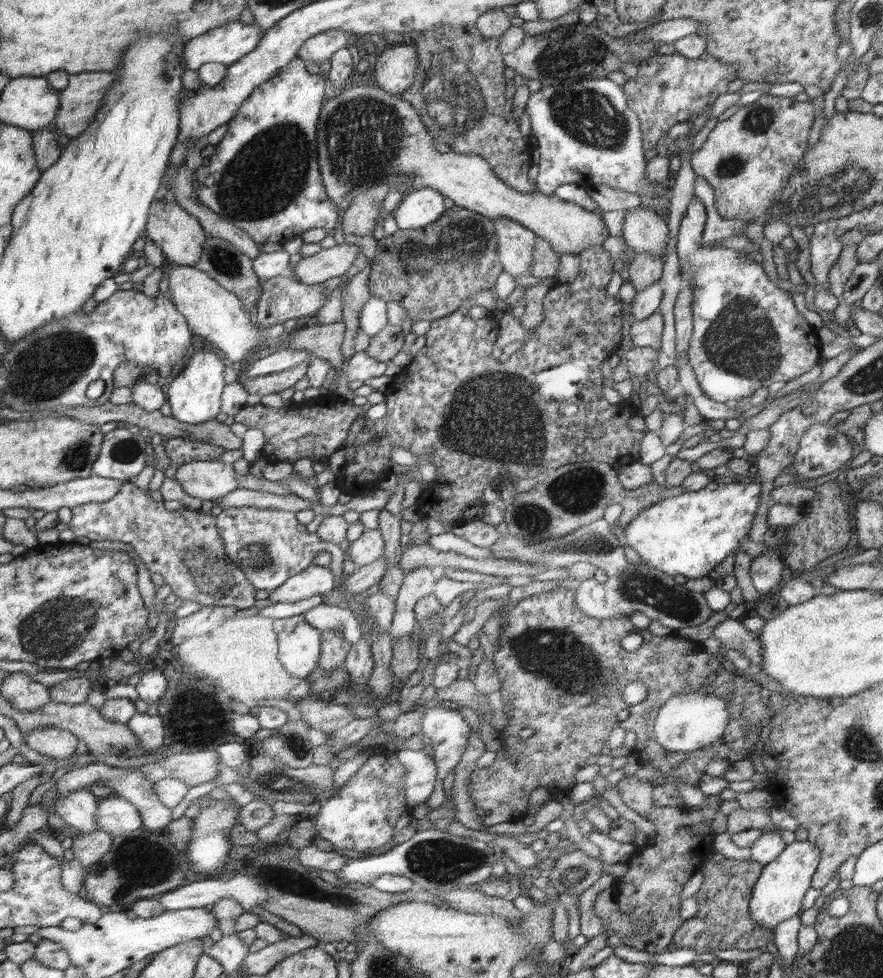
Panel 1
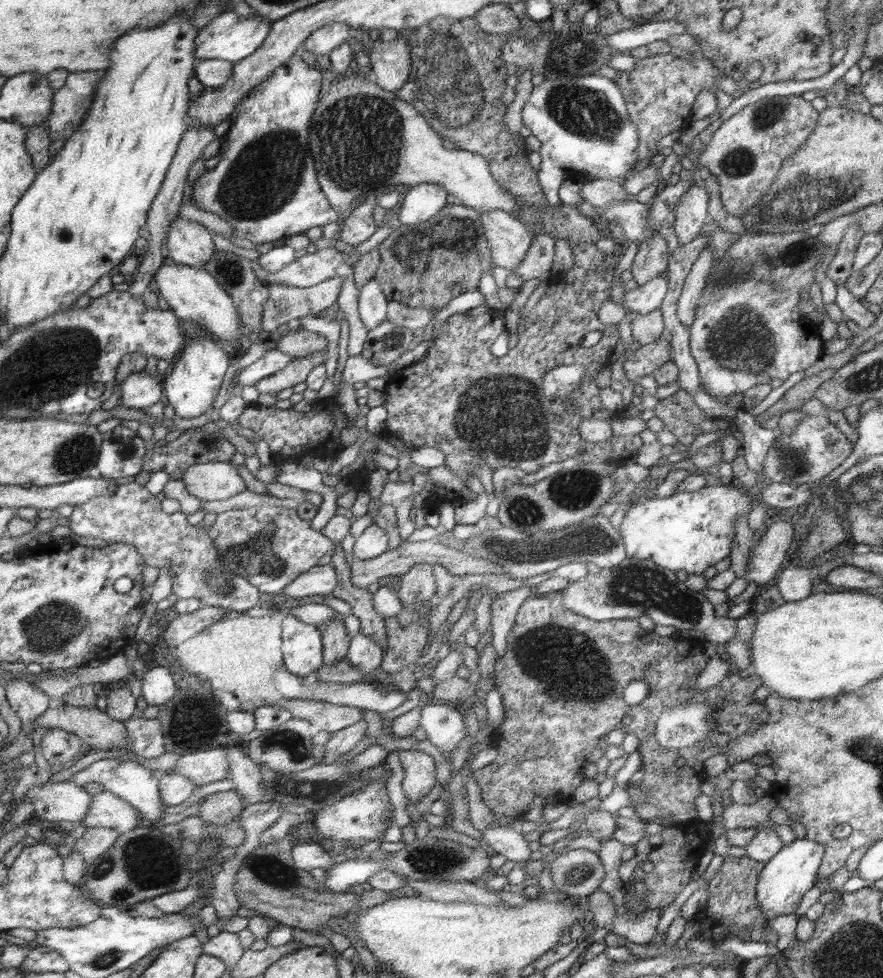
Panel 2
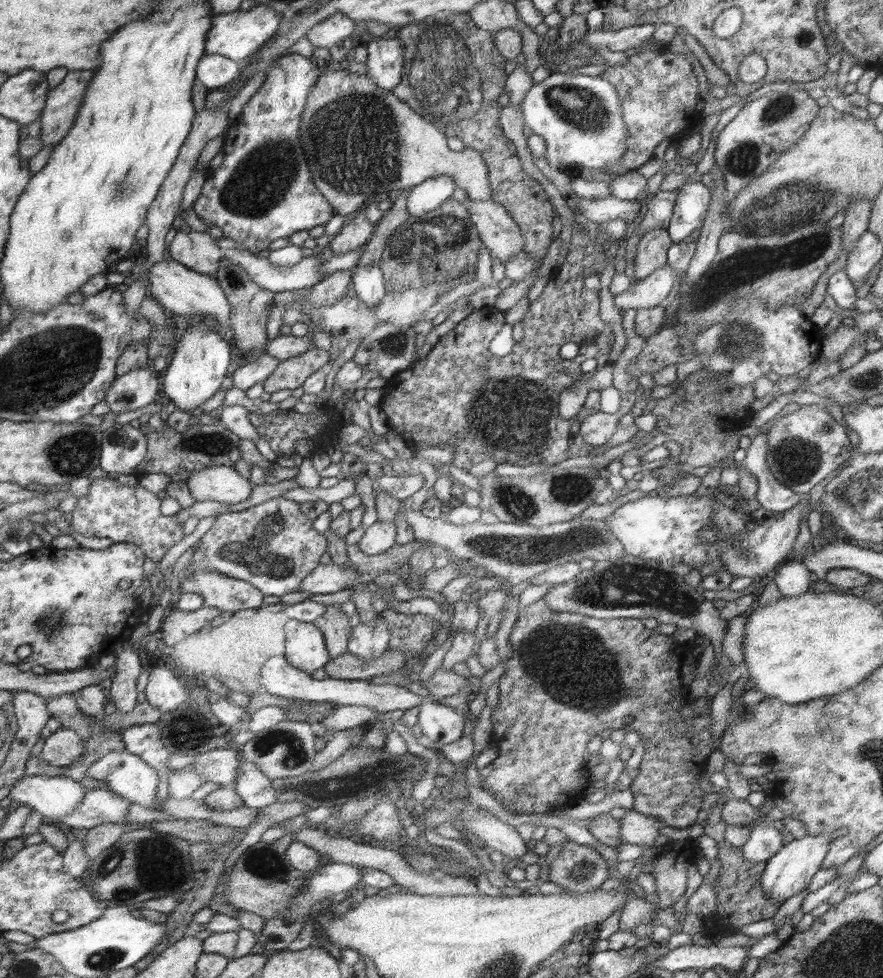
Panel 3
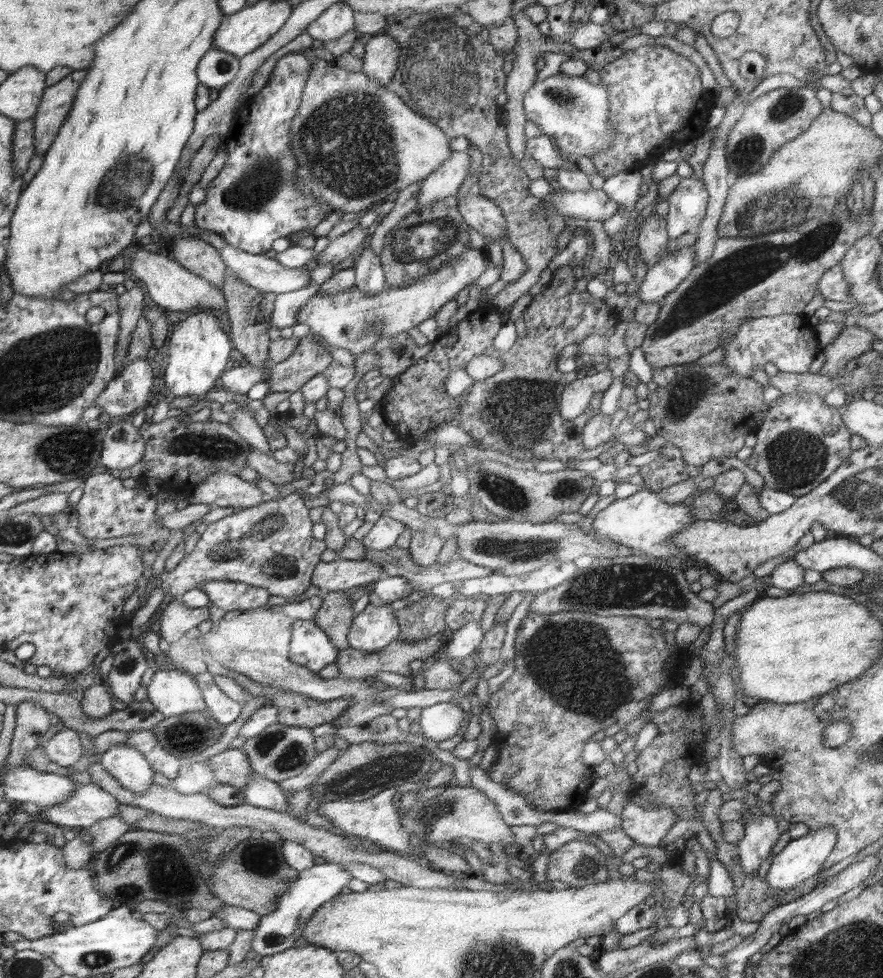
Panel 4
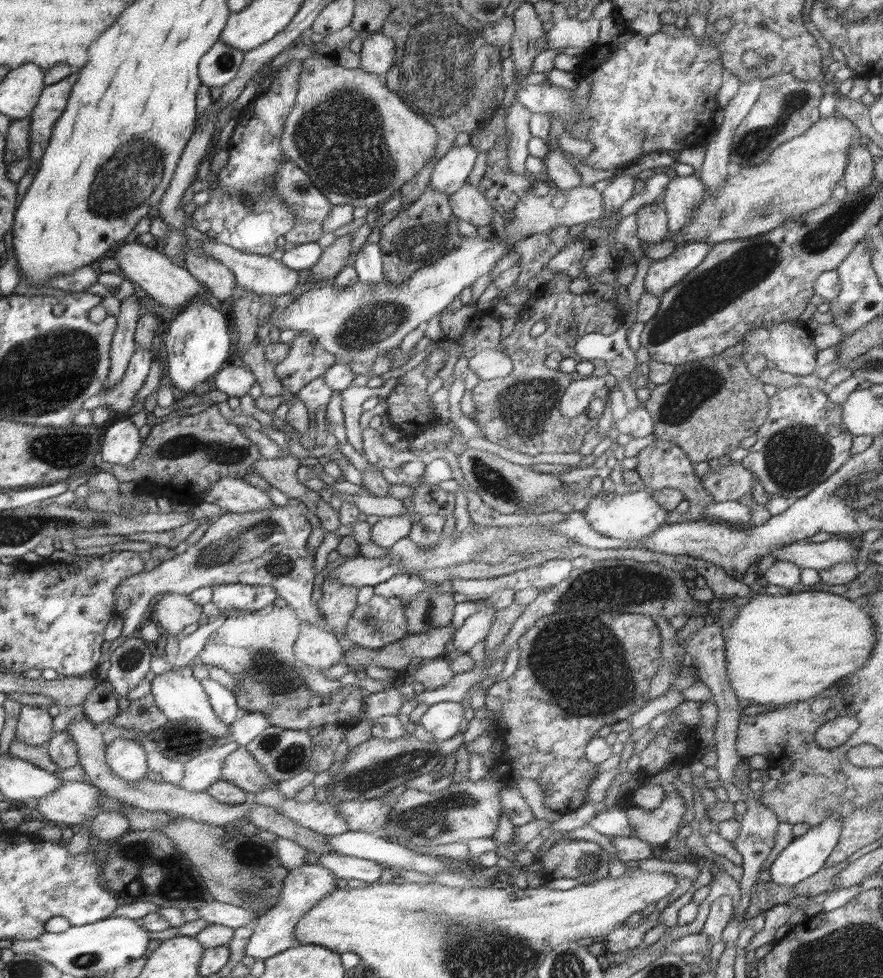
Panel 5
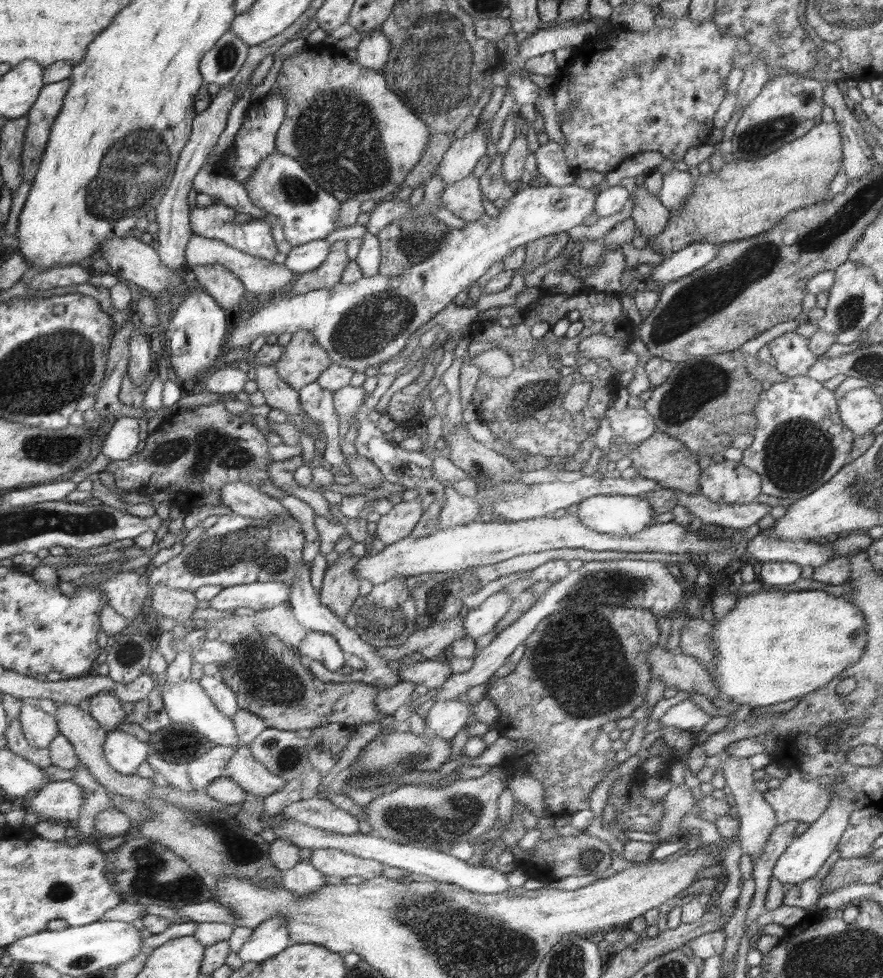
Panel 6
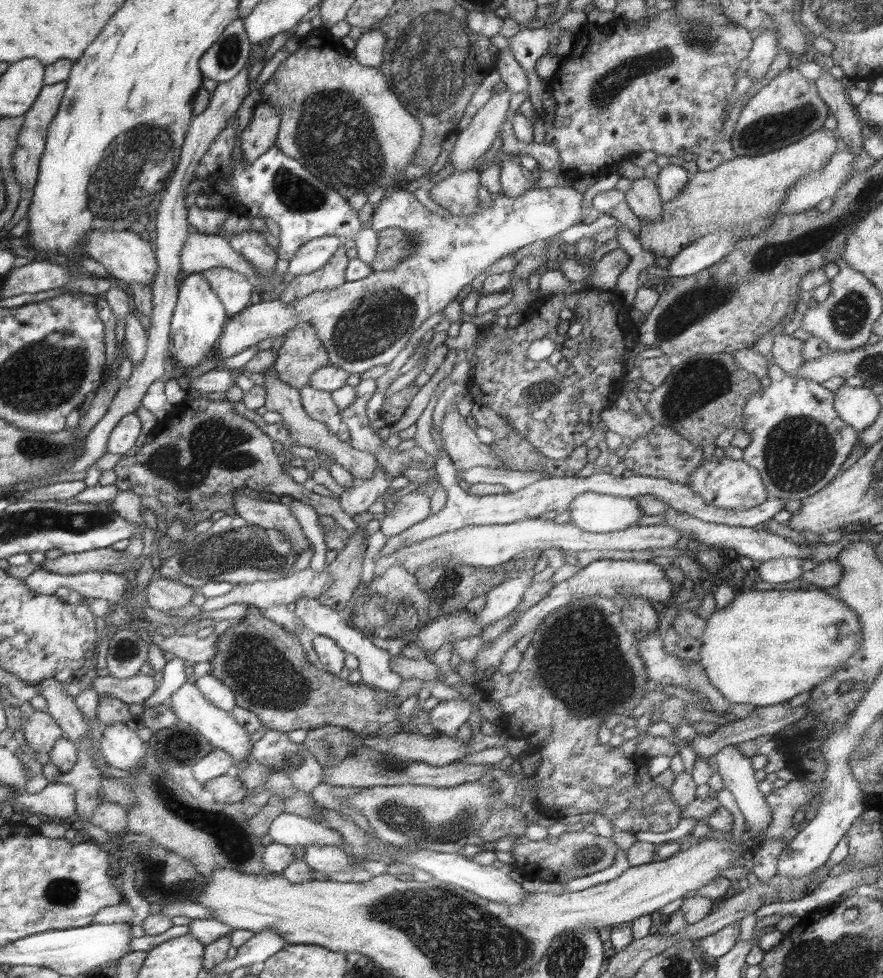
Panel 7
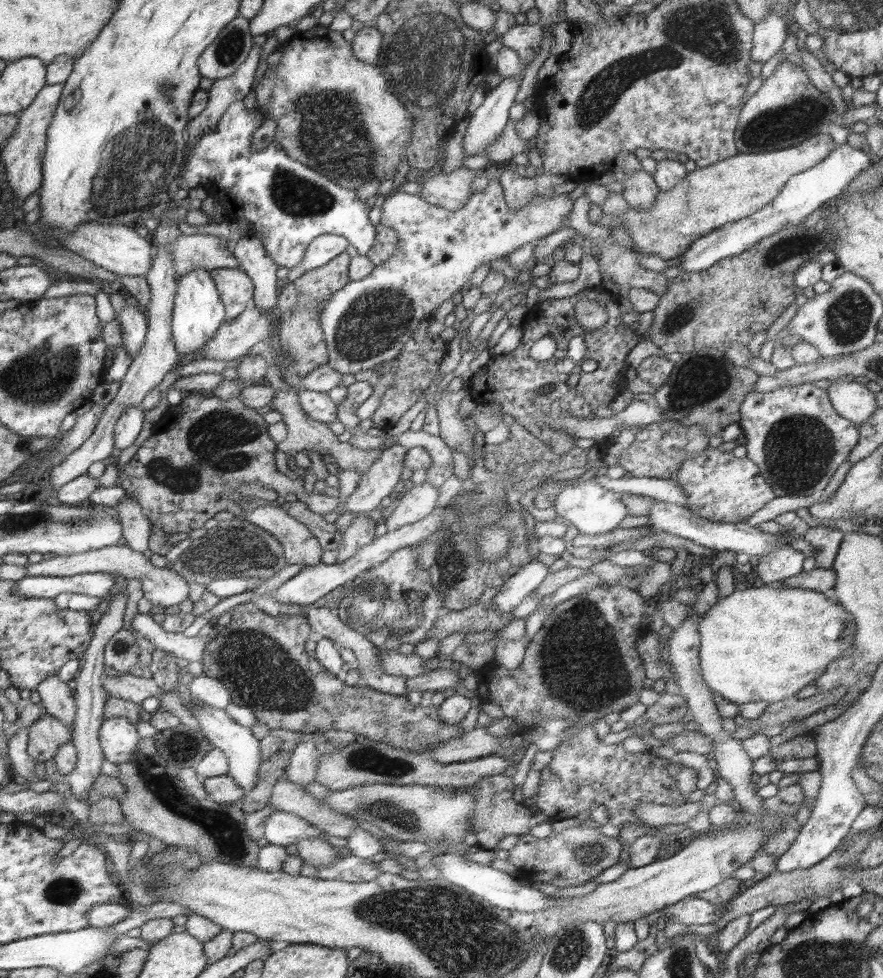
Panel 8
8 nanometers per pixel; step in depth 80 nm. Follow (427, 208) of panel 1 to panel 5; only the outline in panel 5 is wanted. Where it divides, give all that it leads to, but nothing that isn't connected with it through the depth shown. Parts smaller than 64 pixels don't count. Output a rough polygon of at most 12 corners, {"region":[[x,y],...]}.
{"region":[[473,142],[436,162],[429,187],[454,194],[478,158]]}

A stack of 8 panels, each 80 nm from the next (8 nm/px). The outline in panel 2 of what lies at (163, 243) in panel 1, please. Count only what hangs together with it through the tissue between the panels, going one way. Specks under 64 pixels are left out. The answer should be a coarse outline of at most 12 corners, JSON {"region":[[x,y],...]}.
{"region":[[176,215],[165,236],[168,258],[204,269],[214,234]]}

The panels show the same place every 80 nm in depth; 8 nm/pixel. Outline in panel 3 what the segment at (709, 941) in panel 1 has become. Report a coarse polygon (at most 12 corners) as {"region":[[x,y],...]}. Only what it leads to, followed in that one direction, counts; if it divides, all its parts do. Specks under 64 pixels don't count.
{"region":[[725,797],[703,834],[719,844],[716,910],[704,930],[714,937],[772,919],[782,905],[763,893],[766,862],[748,862],[724,838]]}

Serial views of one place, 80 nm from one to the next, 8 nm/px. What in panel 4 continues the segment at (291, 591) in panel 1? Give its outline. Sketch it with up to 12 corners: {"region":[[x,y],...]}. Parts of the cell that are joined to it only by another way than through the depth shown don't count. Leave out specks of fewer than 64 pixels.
{"region":[[366,560],[321,562],[313,577],[320,592],[346,591],[386,576]]}

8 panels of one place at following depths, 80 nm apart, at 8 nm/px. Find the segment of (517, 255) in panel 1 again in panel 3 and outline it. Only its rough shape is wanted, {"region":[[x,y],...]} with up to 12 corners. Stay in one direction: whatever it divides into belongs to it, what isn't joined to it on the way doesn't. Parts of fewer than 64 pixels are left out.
{"region":[[494,200],[466,202],[492,259],[523,251],[520,227]]}

